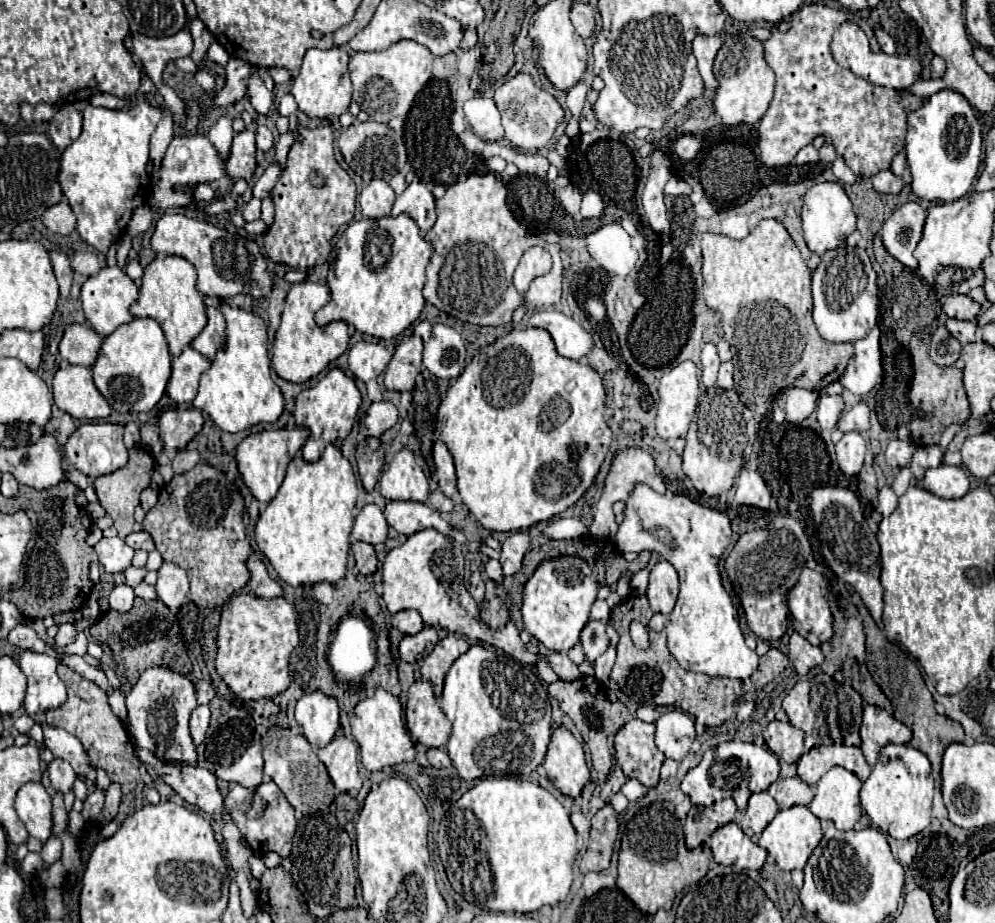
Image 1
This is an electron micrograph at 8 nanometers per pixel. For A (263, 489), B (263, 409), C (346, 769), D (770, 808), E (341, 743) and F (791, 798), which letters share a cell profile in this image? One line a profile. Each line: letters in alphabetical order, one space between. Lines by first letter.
A
B
C E
D
F

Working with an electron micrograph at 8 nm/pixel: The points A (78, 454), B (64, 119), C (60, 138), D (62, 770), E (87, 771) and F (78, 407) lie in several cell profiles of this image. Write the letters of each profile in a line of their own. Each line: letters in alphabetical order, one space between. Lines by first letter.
A
B C
D
E
F

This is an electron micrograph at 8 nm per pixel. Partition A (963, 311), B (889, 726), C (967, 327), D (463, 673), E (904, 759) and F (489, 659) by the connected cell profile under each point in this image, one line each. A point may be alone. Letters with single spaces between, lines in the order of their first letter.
A
B
C
D F
E

